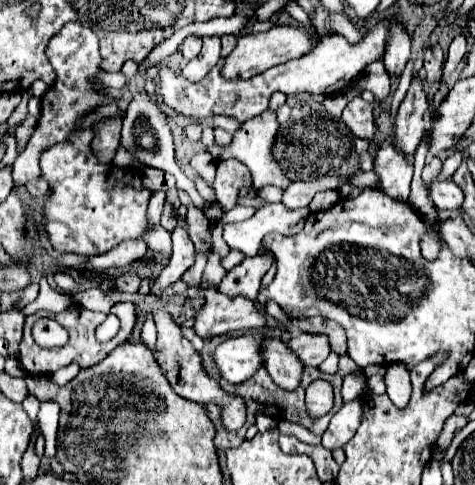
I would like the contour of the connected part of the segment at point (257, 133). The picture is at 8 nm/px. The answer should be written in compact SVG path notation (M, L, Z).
M266 109L264 113L252 117L250 121L244 123L242 129L238 129L234 133L234 139L228 147L218 147L214 143L214 133L210 127L204 129L202 133L202 143L204 147L210 151L210 155L218 161L224 161L224 159L238 159L240 163L244 163L248 169L250 169L250 175L252 175L252 189L262 189L264 185L288 185L290 181L284 177L284 173L280 173L280 165L276 165L276 161L272 161L272 141L274 141L274 135L278 131L278 119L276 119L276 113L272 109Z

